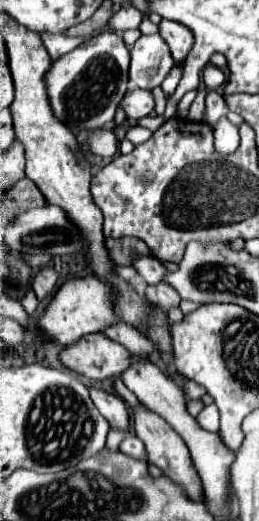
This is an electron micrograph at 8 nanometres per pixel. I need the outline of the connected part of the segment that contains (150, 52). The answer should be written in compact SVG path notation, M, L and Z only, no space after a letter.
M159 34L141 36L131 48L131 84L153 90L173 68L173 56Z

